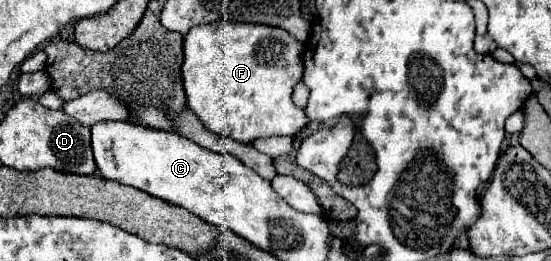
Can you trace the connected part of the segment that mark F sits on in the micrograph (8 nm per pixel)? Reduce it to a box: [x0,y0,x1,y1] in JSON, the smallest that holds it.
[183,22,309,142]

